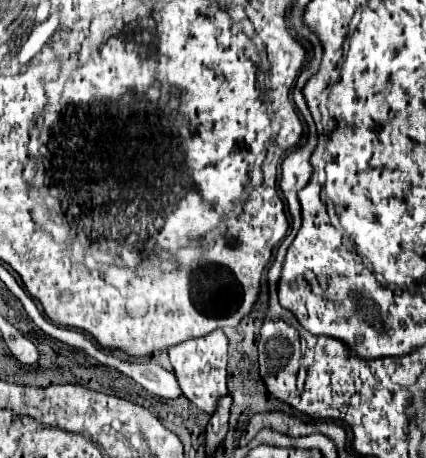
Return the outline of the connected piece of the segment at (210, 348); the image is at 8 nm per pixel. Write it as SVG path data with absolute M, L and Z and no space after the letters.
M216 330L216 332L210 332L208 336L188 340L168 350L172 366L174 366L174 374L180 382L184 396L198 410L208 412L208 414L214 414L214 410L218 408L218 400L228 394L226 390L226 348L228 348L228 340L224 332Z

